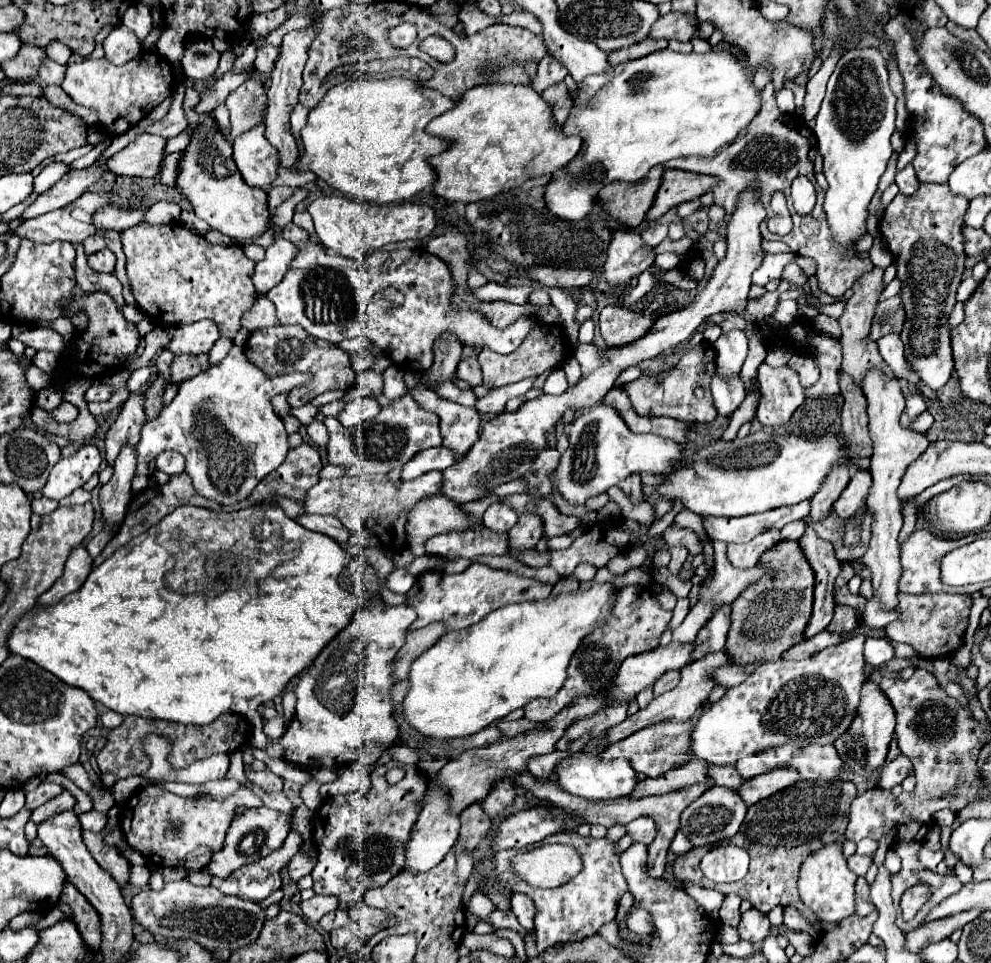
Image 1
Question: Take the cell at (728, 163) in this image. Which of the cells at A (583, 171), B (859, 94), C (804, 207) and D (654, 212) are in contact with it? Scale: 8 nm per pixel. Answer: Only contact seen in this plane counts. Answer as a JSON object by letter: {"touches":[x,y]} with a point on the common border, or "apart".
{"A":{"touches":[724,144]},"B":{"touches":[816,140]},"C":{"touches":[805,176]},"D":{"touches":[696,172]}}

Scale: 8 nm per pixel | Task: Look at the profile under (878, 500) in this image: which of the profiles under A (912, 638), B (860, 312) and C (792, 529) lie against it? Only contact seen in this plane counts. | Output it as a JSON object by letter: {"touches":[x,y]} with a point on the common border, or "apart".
{"A":{"touches":[898,601]},"B":{"touches":[876,371]},"C":"apart"}

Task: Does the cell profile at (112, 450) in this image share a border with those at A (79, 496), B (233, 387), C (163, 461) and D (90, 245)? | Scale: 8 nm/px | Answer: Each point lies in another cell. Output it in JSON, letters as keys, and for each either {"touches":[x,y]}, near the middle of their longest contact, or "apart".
{"A":"apart","B":{"touches":[139,434]},"C":"apart","D":"apart"}

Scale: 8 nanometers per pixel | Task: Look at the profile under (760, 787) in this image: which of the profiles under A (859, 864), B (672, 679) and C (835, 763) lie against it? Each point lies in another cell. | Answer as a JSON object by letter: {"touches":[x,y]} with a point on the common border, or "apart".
{"A":"apart","B":"apart","C":{"touches":[795,770]}}

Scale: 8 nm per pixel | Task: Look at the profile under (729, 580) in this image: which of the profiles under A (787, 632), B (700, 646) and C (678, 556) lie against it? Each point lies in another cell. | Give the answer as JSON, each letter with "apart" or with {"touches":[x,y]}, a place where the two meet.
{"A":{"touches":[752,583]},"B":{"touches":[709,620]},"C":"apart"}

